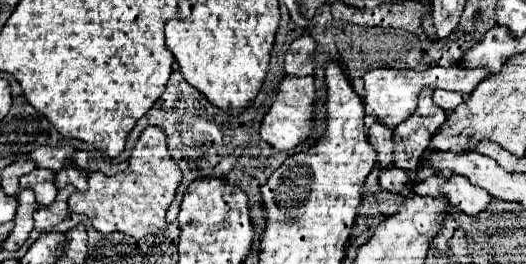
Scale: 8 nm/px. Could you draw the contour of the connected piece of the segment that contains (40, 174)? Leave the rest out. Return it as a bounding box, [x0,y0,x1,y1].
[20,169,58,205]

